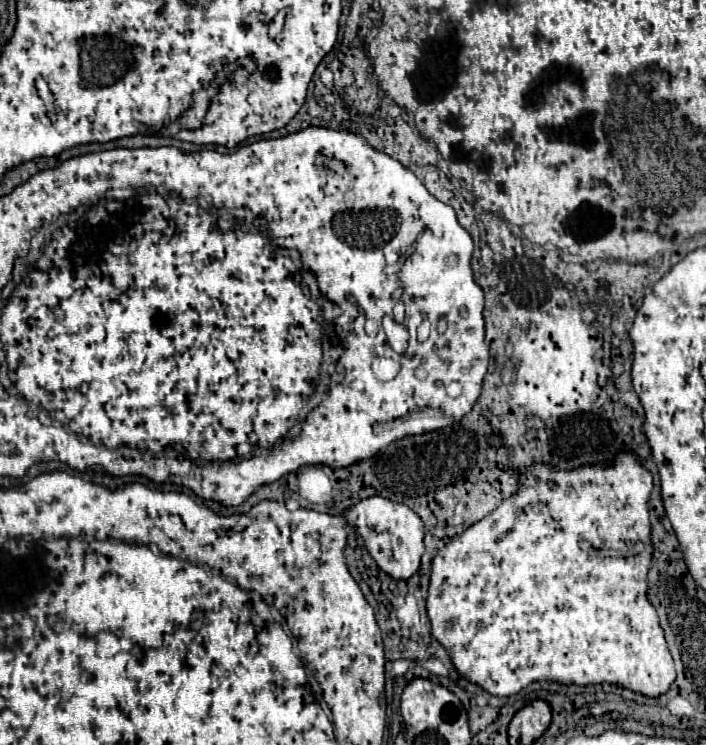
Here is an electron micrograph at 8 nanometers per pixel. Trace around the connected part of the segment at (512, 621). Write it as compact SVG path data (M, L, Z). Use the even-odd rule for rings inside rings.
M621 454L613 466L583 466L581 470L571 470L571 472L555 472L549 470L549 466L539 464L539 484L533 486L537 492L529 504L521 504L515 500L515 496L503 500L491 516L485 520L479 520L479 524L473 524L467 528L459 538L449 542L445 550L439 550L437 556L433 558L431 566L431 580L429 580L429 598L427 598L427 614L431 620L431 634L437 638L451 654L451 660L455 668L471 682L479 684L485 688L489 694L495 696L513 696L517 694L523 686L535 680L555 680L561 684L597 684L597 682L615 682L623 688L631 688L633 692L641 692L647 696L659 696L667 692L669 684L675 678L673 670L673 658L665 646L665 638L661 634L661 626L657 622L657 612L649 604L645 590L637 590L635 586L627 584L627 572L619 574L617 580L615 574L611 576L611 584L607 578L607 566L609 560L613 560L609 554L611 552L621 552L629 544L635 542L647 542L649 538L649 510L647 510L647 500L653 488L653 478L651 474L639 464L639 460L633 454ZM611 588L615 588L621 596L625 596L625 604L621 604L619 610L611 608Z

